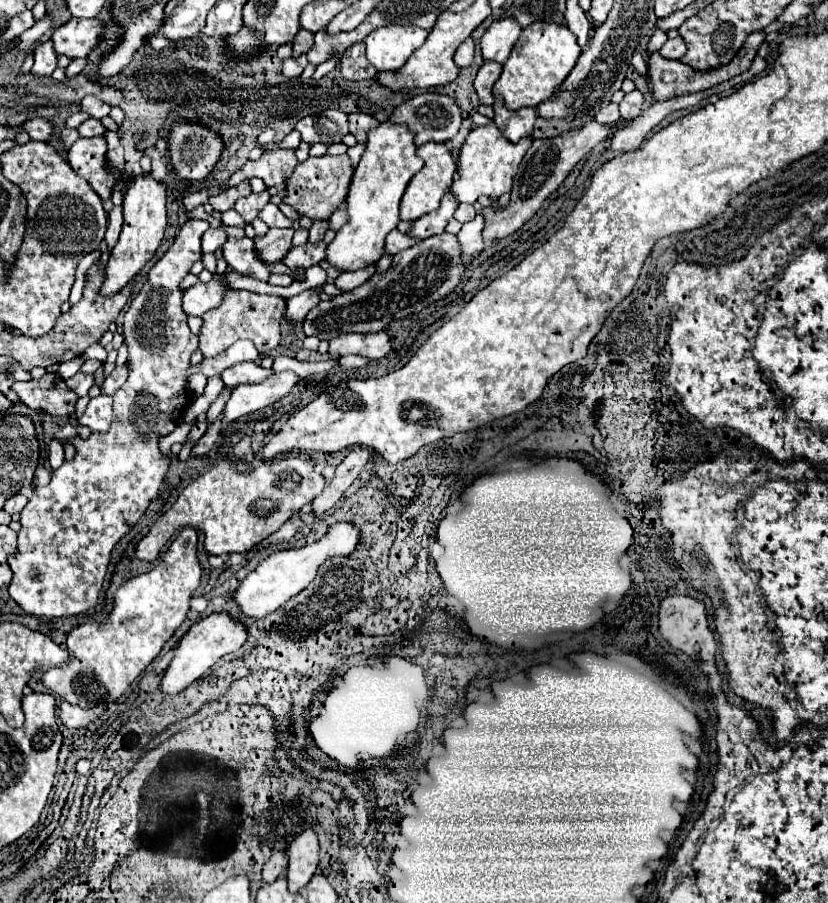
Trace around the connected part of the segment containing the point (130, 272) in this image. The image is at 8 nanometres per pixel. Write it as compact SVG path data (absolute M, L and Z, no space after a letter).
M135 176L131 184L125 190L123 198L123 230L119 236L119 242L111 250L109 262L105 266L105 280L101 286L103 296L111 296L121 292L133 276L153 258L155 250L159 248L163 240L167 224L167 214L165 214L165 186L155 182L153 176Z

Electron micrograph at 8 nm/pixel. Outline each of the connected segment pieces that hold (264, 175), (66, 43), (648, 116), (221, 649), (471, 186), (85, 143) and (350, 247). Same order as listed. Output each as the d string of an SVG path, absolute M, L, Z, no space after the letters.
M279 148L279 150L271 150L271 152L263 152L263 156L259 160L249 160L239 172L233 174L233 178L261 178L267 186L275 186L275 184L283 184L285 178L289 178L293 174L293 168L297 164L297 156L295 150L291 148Z
M71 18L67 24L59 26L51 36L55 54L67 58L83 58L93 46L97 46L101 32L103 26L97 18Z
M732 78L713 88L697 93L687 94L679 98L673 98L665 102L655 102L632 121L628 122L622 129L615 132L611 139L611 148L619 153L635 151L643 144L654 126L660 123L670 112L686 109L698 105L702 99L711 95L721 95L734 86L743 86L746 79Z
M219 612L219 614L211 614L207 618L203 618L201 622L195 622L189 632L179 640L179 644L175 646L175 656L169 664L169 668L163 674L161 686L159 690L163 694L179 694L181 690L185 690L187 686L191 686L195 680L199 680L221 656L235 652L237 648L241 648L241 644L247 638L247 630L241 622L231 620L227 614Z
M493 122L489 126L471 130L471 134L465 138L459 158L457 158L459 180L453 182L453 192L457 194L457 200L473 204L481 194L487 194L493 198L497 198L501 194L509 194L511 186L513 186L513 174L517 174L517 166L521 164L521 158L525 156L531 140L533 138L529 136L517 144L511 144L501 136L501 132L497 130L497 126Z
M103 136L93 138L79 138L67 152L67 160L77 176L85 178L93 190L107 200L113 190L113 174L105 170L105 154L107 142Z
M383 122L377 128L369 130L369 140L365 146L365 152L361 156L361 162L355 168L355 174L351 178L351 186L349 186L349 194L347 194L347 224L343 224L333 242L327 246L327 262L343 272L355 272L361 268L367 268L371 264L375 264L383 254L385 254L385 238L391 230L397 228L399 222L399 202L401 196L407 188L407 184L411 182L411 178L423 168L423 160L415 156L415 146L413 146L413 134L407 130L405 124L389 124Z

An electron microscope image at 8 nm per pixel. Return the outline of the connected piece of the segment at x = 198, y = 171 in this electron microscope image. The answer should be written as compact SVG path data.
M177 120L171 124L171 132L169 132L169 158L171 158L171 166L175 170L175 174L181 180L187 182L201 182L205 180L217 166L217 162L221 160L221 152L223 152L223 138L219 132L215 132L213 128L201 124L201 122L189 122L189 120Z

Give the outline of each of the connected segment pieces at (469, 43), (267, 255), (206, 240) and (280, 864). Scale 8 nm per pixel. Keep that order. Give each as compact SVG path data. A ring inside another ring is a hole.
M467 38L455 52L455 64L465 68L473 62L473 56L475 56L475 42L473 42L473 38Z
M271 228L263 238L255 238L255 250L269 266L283 260L293 248L295 228Z
M209 228L203 234L203 254L213 254L217 248L221 248L227 240L227 234L217 228Z
M287 850L273 852L273 856L263 866L263 882L275 882L281 874L287 872L287 866L289 866Z

